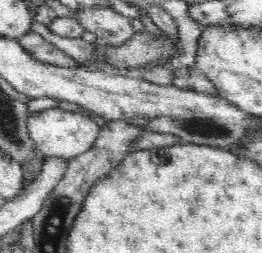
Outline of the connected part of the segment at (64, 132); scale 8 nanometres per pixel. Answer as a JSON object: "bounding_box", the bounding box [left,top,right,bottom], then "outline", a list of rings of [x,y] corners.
{"bounding_box":[27,107,101,158],"outline":[[[54,107],[40,112],[30,113],[27,120],[28,132],[30,137],[36,143],[36,147],[42,151],[45,156],[64,156],[74,158],[83,152],[86,152],[98,136],[101,129],[94,120],[79,112],[62,110]]]}

